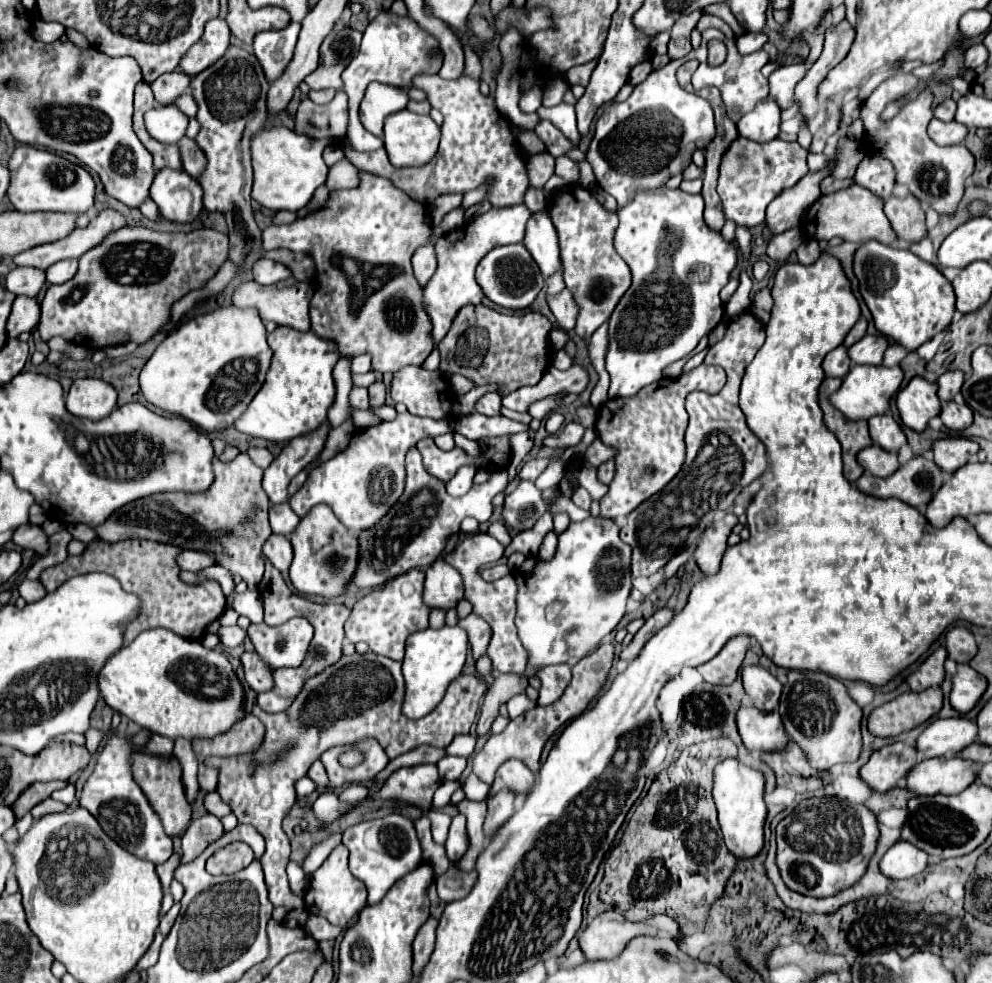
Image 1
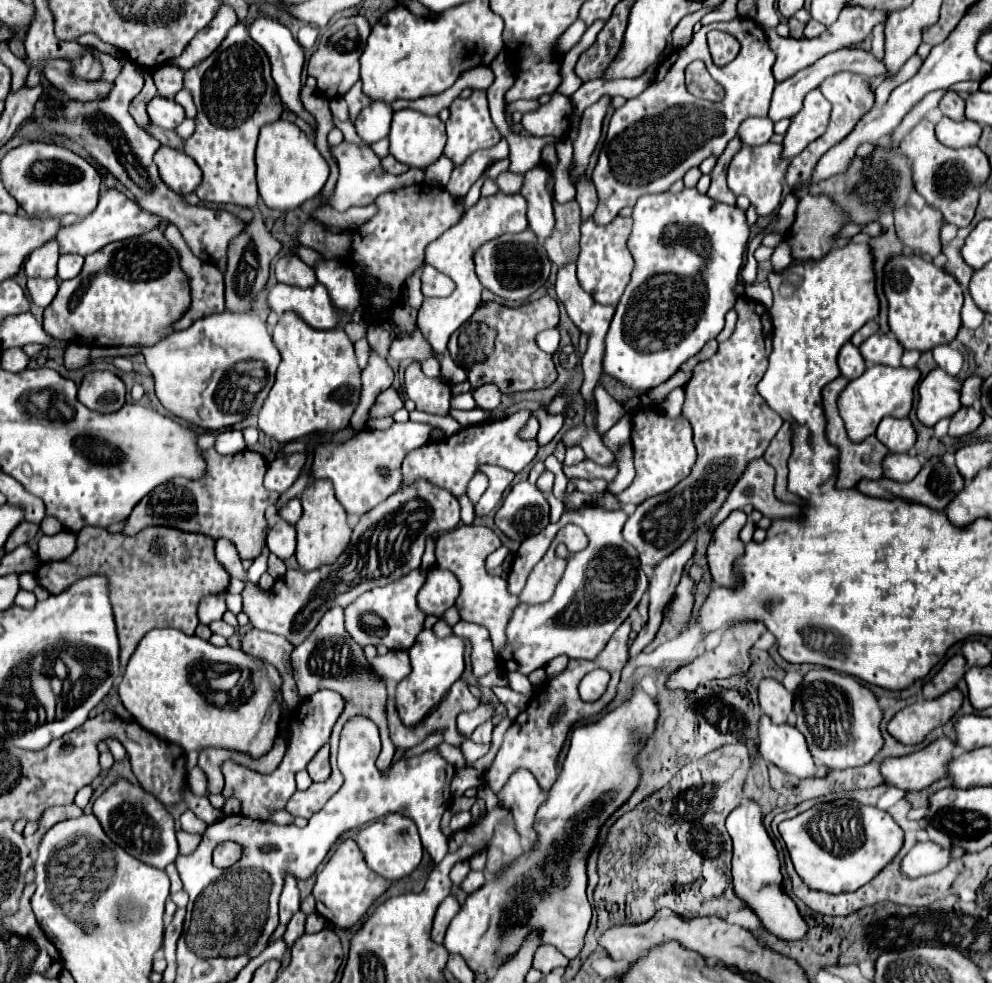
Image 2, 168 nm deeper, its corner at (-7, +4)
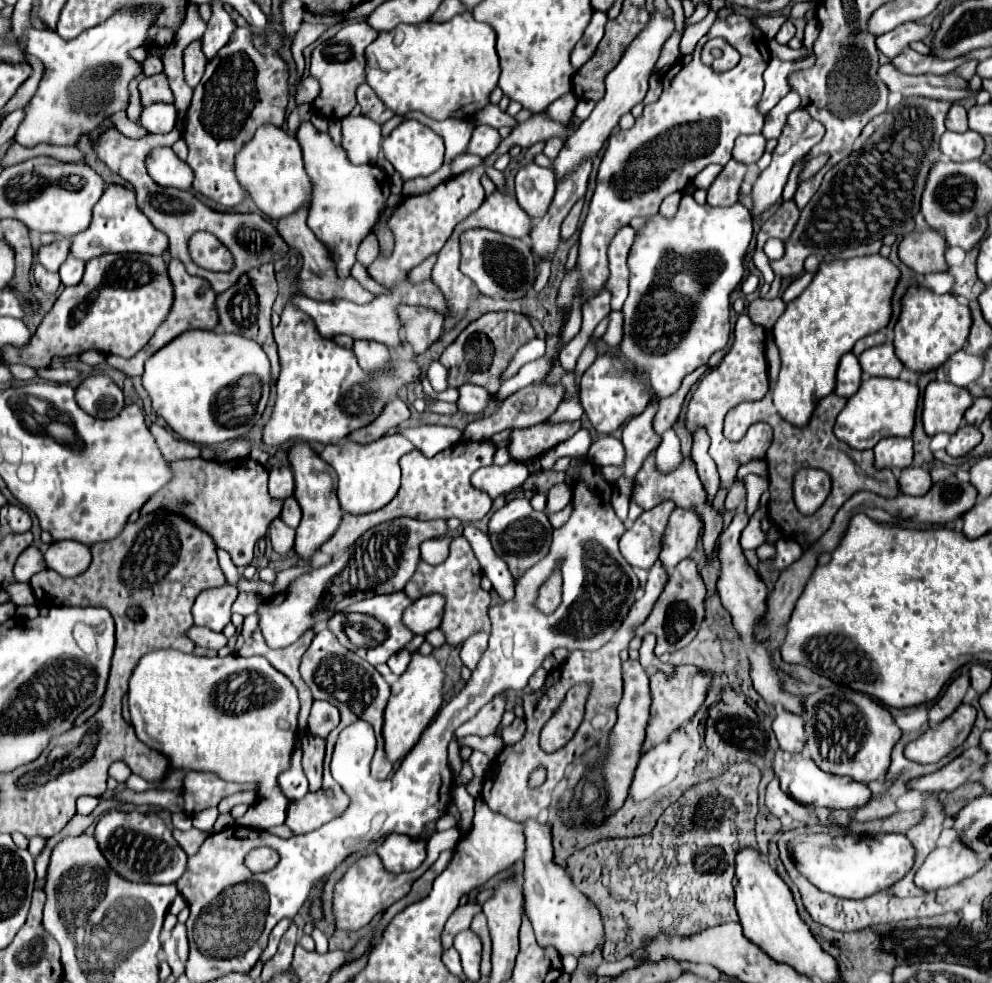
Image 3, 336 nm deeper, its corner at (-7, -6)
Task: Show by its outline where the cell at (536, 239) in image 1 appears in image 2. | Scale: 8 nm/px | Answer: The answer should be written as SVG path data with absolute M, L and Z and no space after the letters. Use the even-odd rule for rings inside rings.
M540 162L528 174L524 174L524 184L520 194L528 202L528 222L530 228L536 232L540 240L548 238L554 228L554 208L552 208L552 194L548 190L550 182L550 164Z

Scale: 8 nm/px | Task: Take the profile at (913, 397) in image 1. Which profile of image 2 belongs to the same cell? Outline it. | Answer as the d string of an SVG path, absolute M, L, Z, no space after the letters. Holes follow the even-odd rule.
M932 370L918 388L918 420L924 426L934 426L942 418L950 418L960 408L962 382L944 370Z

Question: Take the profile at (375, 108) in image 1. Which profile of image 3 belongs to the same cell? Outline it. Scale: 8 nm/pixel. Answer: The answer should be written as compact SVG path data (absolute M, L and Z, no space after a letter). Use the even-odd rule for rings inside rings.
M346 116L342 120L342 148L348 152L352 164L376 164L382 142L382 128L368 116Z

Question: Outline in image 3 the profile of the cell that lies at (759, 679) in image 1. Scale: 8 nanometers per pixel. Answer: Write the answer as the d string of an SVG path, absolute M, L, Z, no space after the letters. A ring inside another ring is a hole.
M780 708L774 716L772 730L778 738L780 748L792 750L792 752L804 748L806 734L804 734L804 720L802 720L800 714L794 714L794 712L788 712L788 710Z

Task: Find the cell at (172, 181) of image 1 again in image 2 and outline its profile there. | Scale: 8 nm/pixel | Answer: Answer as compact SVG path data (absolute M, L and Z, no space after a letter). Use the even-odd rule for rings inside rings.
M160 146L154 154L154 162L160 170L160 178L174 192L178 192L182 196L186 196L188 192L194 192L196 186L200 184L200 178L202 178L200 168L182 150L176 150L170 146Z

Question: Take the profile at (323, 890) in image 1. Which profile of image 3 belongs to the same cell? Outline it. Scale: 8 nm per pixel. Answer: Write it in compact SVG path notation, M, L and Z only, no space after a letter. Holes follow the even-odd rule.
M450 828L444 832L436 832L430 838L428 844L428 856L424 860L424 864L418 870L412 872L404 872L404 874L396 874L392 876L390 872L384 872L384 866L380 864L380 858L376 854L370 856L362 856L358 858L346 872L344 876L336 882L334 886L334 894L332 894L332 914L336 920L336 928L344 930L344 932L356 932L360 928L364 928L366 924L372 922L372 918L380 912L384 912L388 906L392 906L396 900L404 898L410 892L410 886L414 884L414 880L418 880L438 858L438 854L446 848L454 848L454 844L458 842L460 832L458 828Z

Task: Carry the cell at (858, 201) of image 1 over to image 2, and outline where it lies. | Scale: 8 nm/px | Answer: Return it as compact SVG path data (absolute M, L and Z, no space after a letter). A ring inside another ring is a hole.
M806 194L804 198L800 198L796 220L794 220L794 224L790 226L790 230L786 234L786 242L792 250L792 260L794 262L820 260L832 248L832 236L842 228L844 220L846 220L844 212L838 206L834 206L828 196Z

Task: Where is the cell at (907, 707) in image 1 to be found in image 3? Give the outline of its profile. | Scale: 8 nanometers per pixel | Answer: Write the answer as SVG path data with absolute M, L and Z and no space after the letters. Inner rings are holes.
M960 704L952 716L948 716L938 726L928 728L916 740L910 740L904 746L904 756L912 762L928 764L938 762L950 750L960 746L976 720L976 710L970 704Z

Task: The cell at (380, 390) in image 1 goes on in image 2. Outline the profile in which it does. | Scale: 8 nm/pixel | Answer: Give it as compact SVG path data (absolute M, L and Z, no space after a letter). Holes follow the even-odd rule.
M394 388L384 390L378 398L376 404L370 408L370 418L382 418L382 416L392 416L396 410L404 406L400 394Z

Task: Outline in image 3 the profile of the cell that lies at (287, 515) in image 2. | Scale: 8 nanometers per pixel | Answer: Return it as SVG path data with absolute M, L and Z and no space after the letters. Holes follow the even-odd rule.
M288 498L284 500L284 508L280 514L282 522L286 522L290 528L296 528L300 524L300 506L296 502L296 498Z

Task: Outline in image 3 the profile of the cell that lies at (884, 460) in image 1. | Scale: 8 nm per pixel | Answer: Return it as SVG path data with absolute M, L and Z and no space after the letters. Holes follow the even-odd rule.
M910 466L910 468L904 468L900 472L898 484L900 484L900 492L902 494L920 496L920 494L928 492L928 488L932 486L932 478L930 478L926 468L914 468L914 466Z

